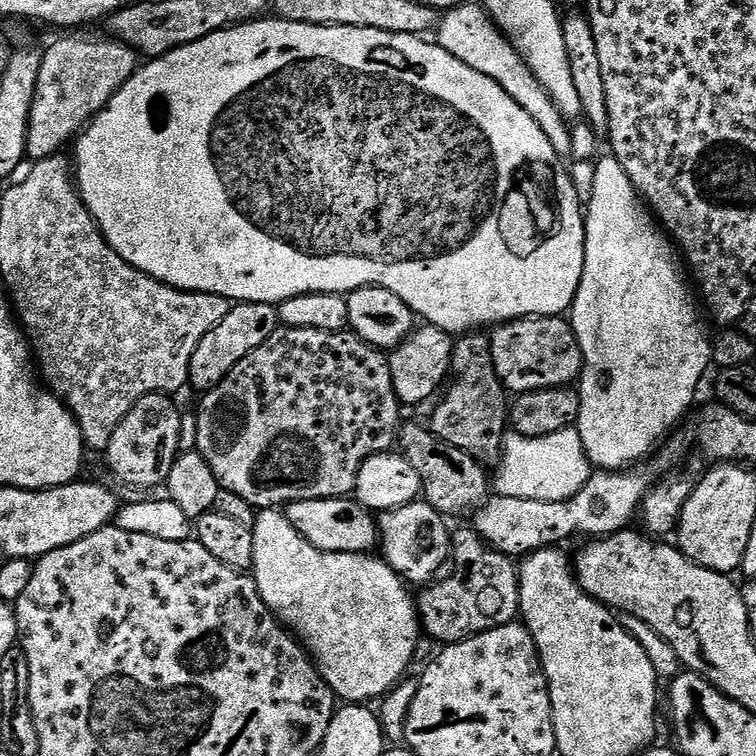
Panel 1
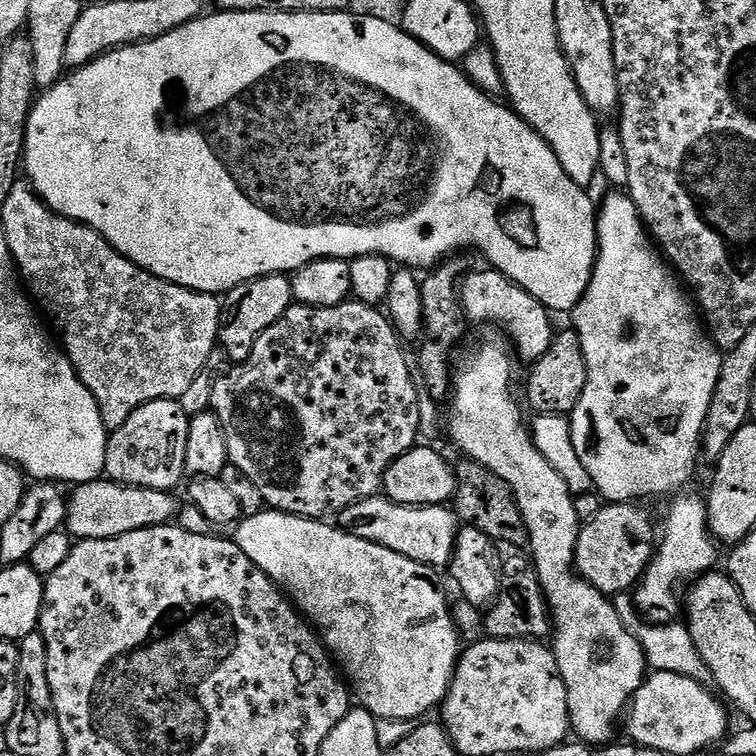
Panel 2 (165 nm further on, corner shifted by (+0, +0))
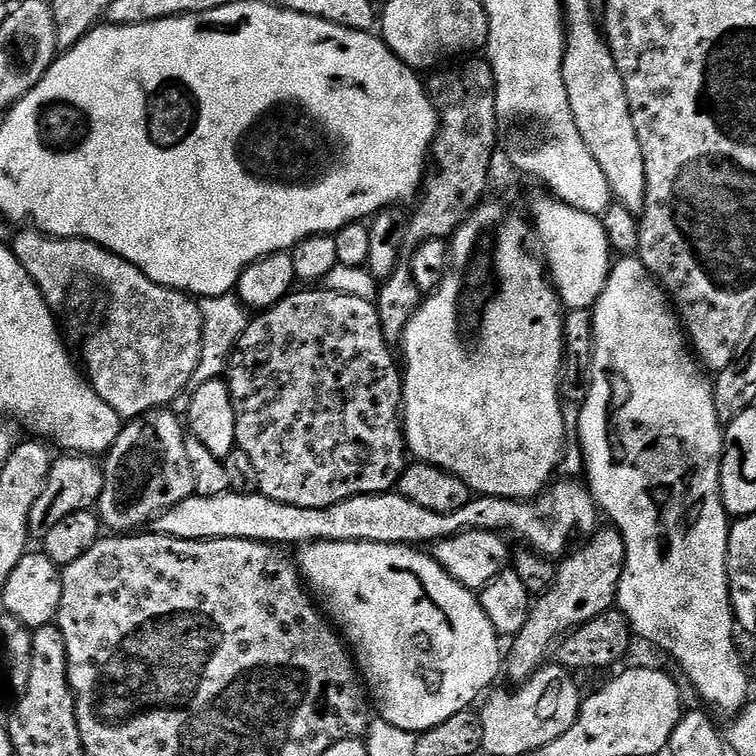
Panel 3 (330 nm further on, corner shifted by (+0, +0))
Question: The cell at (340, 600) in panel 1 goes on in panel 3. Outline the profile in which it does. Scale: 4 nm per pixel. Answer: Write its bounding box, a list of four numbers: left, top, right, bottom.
[298,540,502,734]

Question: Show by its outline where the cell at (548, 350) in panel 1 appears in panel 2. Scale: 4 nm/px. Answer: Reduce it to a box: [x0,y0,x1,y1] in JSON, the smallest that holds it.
[459,266,554,362]

